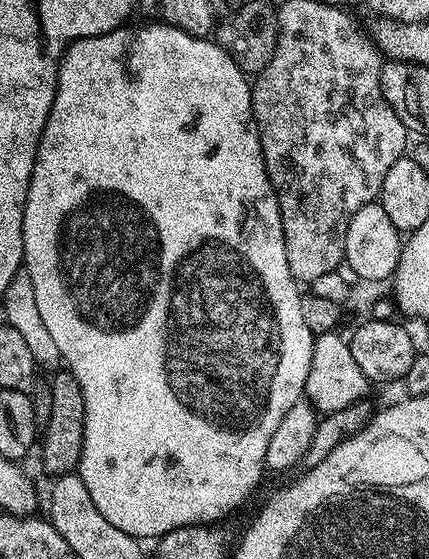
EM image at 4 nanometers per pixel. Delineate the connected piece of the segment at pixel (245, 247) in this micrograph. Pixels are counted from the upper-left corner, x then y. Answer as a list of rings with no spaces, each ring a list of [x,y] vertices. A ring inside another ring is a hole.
[[[143,22],[140,28],[124,26],[114,28],[100,36],[86,36],[73,40],[67,45],[59,62],[59,85],[55,88],[55,97],[49,118],[45,122],[45,130],[41,134],[41,142],[37,150],[37,158],[31,175],[29,194],[25,202],[23,215],[23,263],[29,278],[33,282],[33,294],[37,297],[37,310],[41,310],[41,318],[49,334],[53,334],[53,342],[57,342],[62,363],[66,371],[77,378],[81,386],[81,394],[85,398],[85,438],[79,459],[77,475],[85,482],[85,490],[89,490],[89,498],[93,498],[93,506],[117,526],[117,530],[125,530],[125,534],[136,538],[152,536],[158,538],[169,530],[189,526],[190,524],[215,524],[223,522],[230,512],[235,512],[251,496],[251,491],[259,484],[259,479],[265,476],[265,450],[269,450],[269,438],[277,426],[281,426],[281,418],[289,414],[289,406],[304,399],[303,387],[309,378],[309,362],[313,358],[315,337],[311,335],[309,326],[305,326],[305,318],[301,318],[301,288],[289,270],[289,262],[283,245],[283,227],[281,226],[281,210],[277,202],[277,194],[267,177],[263,165],[263,151],[259,141],[259,131],[251,109],[252,81],[248,73],[242,72],[233,62],[233,58],[214,39],[194,36],[171,24],[162,22]]]

